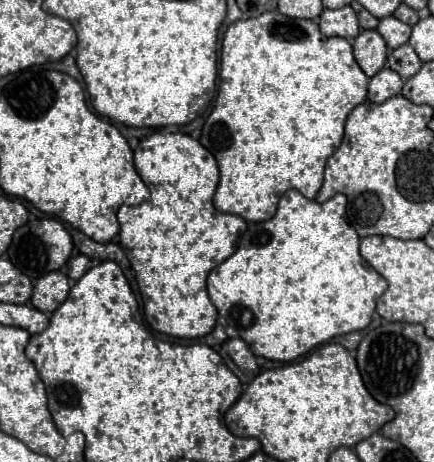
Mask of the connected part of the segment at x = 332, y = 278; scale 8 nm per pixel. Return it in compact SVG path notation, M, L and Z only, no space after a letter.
M291 189L291 191L287 191L281 197L275 217L271 217L267 221L261 221L261 223L249 223L247 231L243 233L243 237L241 237L241 241L237 245L237 251L227 261L217 265L217 269L213 269L207 279L209 297L211 297L213 305L217 307L219 315L227 321L227 325L231 325L231 327L235 327L239 331L241 339L245 339L249 343L249 349L255 355L261 355L265 359L282 363L295 361L308 354L315 347L337 337L337 335L345 335L345 333L351 333L351 331L365 329L371 323L371 317L373 317L373 311L375 311L375 303L385 293L385 289L387 289L387 281L383 281L383 277L359 253L359 235L347 223L347 197L339 193L339 195L331 197L329 201L325 201L325 203L317 203L317 201L311 201L311 199L303 197L297 189Z

